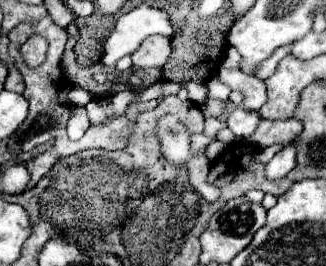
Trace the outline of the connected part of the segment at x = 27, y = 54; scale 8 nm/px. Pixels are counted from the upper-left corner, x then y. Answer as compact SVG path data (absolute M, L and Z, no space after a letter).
M33 34L20 46L20 54L26 62L26 66L40 66L46 60L48 43L46 39Z

